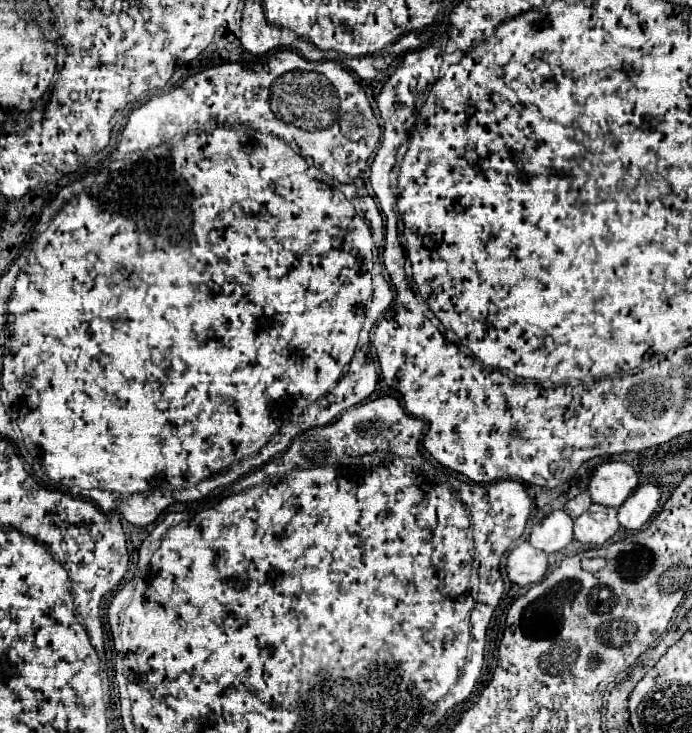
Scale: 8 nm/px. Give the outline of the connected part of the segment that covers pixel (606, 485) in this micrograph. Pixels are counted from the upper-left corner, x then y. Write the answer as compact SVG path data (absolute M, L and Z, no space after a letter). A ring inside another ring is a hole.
M611 460L599 464L591 474L589 494L597 504L619 508L637 486L639 476L633 470L633 466Z

